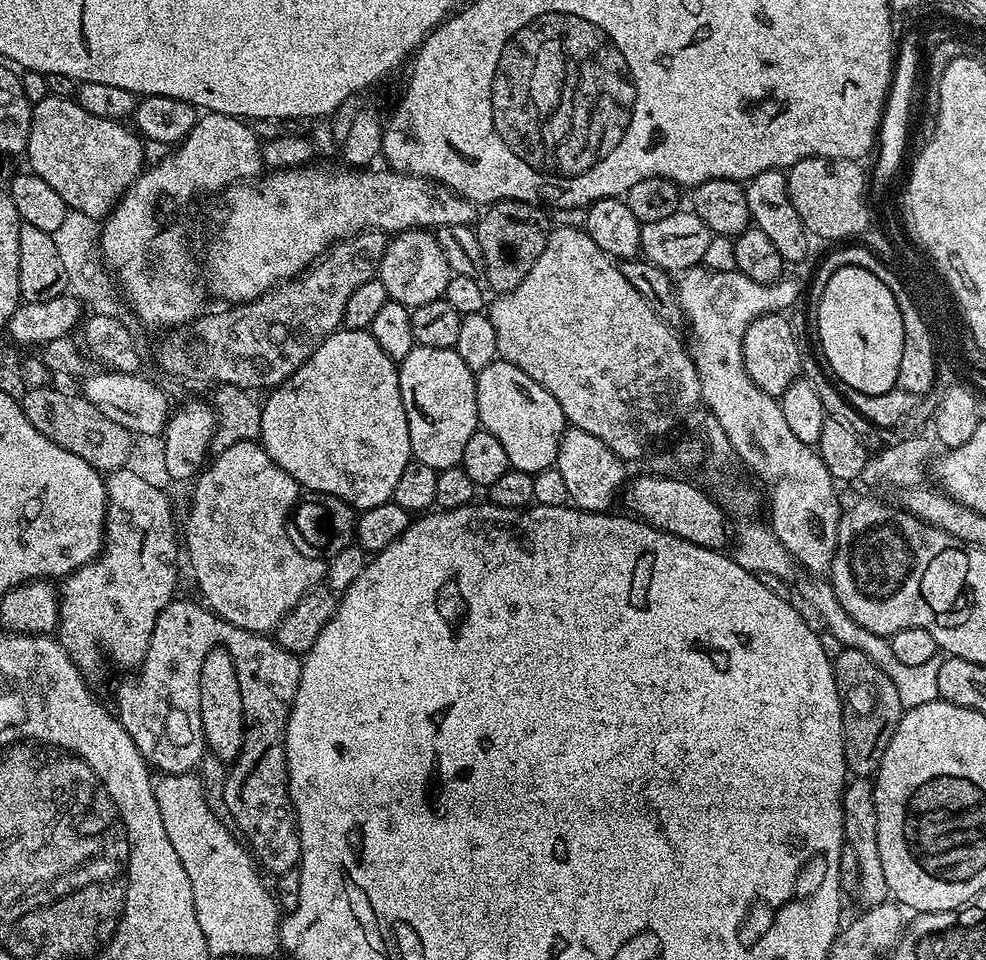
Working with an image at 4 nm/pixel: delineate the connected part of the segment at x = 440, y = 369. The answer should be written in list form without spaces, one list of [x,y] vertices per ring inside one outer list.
[[[421,344],[399,361],[398,371],[413,457],[437,470],[457,467],[462,454],[466,454],[466,442],[480,428],[474,371],[455,348]]]

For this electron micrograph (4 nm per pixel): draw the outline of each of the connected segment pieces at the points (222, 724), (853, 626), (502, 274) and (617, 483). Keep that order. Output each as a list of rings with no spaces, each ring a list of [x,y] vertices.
[[[223,646],[211,648],[202,662],[201,674],[201,718],[204,742],[207,751],[225,762],[231,762],[238,758],[238,754],[244,745],[244,711],[242,710],[242,686],[238,686],[238,678],[234,670],[234,658]]]
[[[808,579],[812,580],[804,580],[800,584],[801,598],[820,615],[821,622],[828,627],[829,634],[837,640],[841,649],[853,648],[862,651],[867,658],[870,658],[870,662],[876,664],[889,676],[898,692],[898,698],[901,700],[901,706],[904,710],[926,706],[926,702],[934,702],[940,699],[938,694],[938,670],[940,669],[941,657],[939,655],[930,658],[927,662],[921,662],[919,666],[906,666],[904,663],[898,662],[898,658],[894,658],[891,643],[885,637],[858,626],[858,622],[854,622],[854,618],[850,618],[846,614],[846,610],[842,610],[832,585],[827,579]]]
[[[500,200],[483,211],[476,229],[484,258],[484,278],[491,291],[494,289],[498,294],[512,292],[533,268],[552,229],[543,212],[539,205],[520,200]]]
[[[565,427],[554,467],[566,481],[569,501],[581,512],[607,513],[611,509],[608,507],[615,500],[617,503],[626,484],[625,461],[618,454],[614,454],[614,450],[610,450],[610,446],[602,442],[602,438],[594,438],[594,434],[586,434],[586,430],[581,428]]]

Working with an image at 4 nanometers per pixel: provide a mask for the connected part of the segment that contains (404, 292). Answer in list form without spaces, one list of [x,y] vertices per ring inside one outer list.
[[[409,230],[393,235],[378,269],[378,279],[384,283],[389,297],[414,309],[419,304],[441,299],[448,285],[448,263],[435,235],[428,230]]]

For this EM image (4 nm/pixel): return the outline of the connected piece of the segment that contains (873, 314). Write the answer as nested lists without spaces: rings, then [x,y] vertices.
[[[864,264],[842,266],[842,270],[834,270],[834,274],[830,274],[830,282],[826,282],[822,290],[822,298],[814,310],[814,316],[816,316],[816,336],[820,339],[819,355],[827,371],[839,383],[867,396],[886,394],[886,390],[896,387],[898,366],[902,362],[904,345],[902,310],[898,310],[898,302],[894,302],[894,294],[875,271],[871,272]]]

